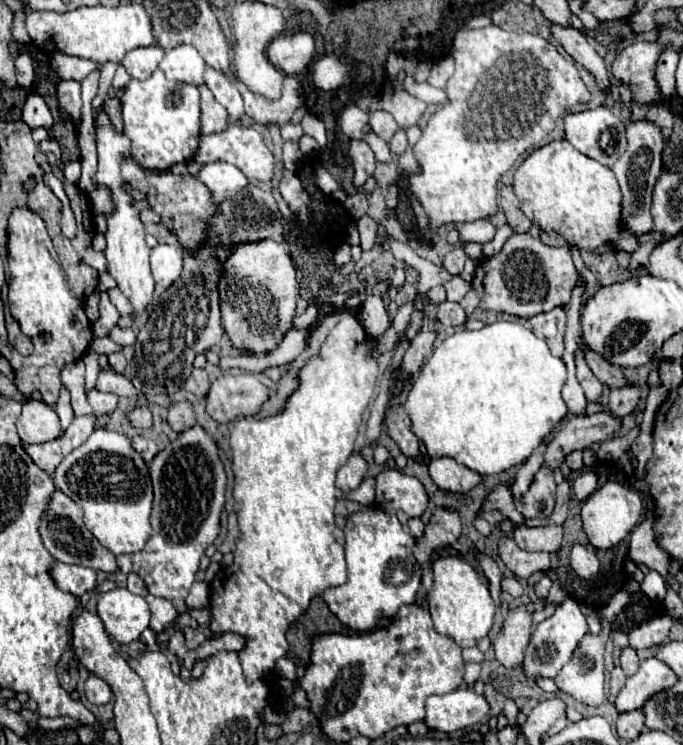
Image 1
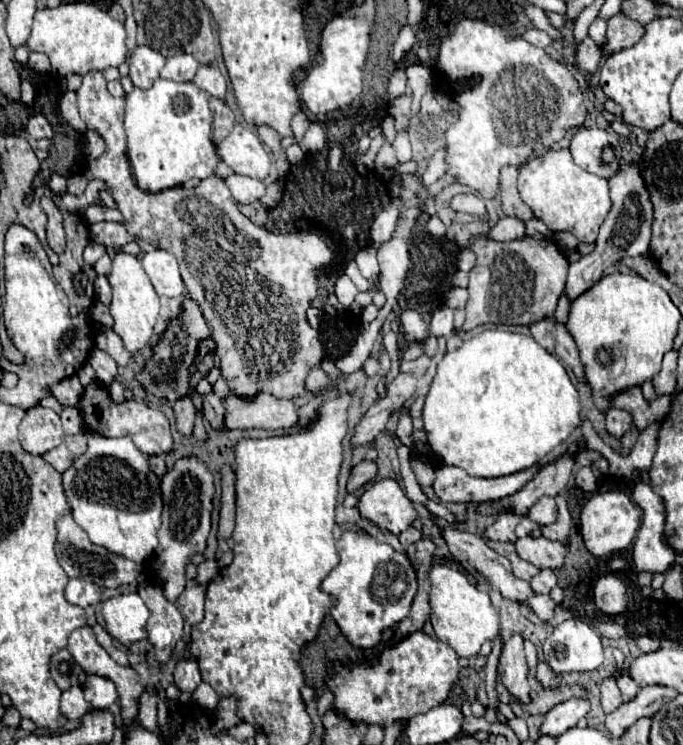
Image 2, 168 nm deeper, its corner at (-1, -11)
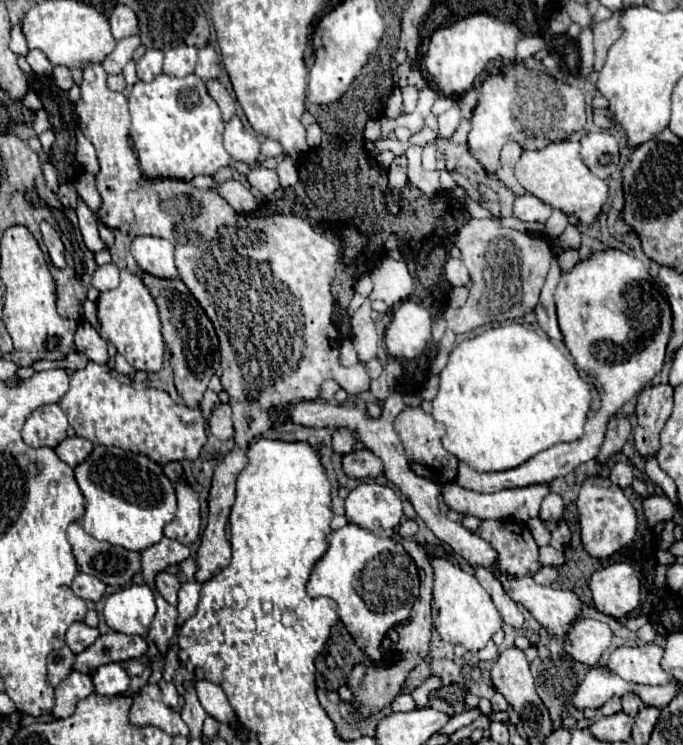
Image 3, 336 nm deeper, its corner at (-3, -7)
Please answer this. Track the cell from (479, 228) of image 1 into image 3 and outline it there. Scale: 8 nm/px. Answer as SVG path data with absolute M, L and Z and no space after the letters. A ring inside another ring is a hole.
M525 193L525 195L515 199L515 215L521 221L545 223L551 213L553 213L553 209L547 203L543 203L541 199L537 199L535 195L531 195L531 193Z

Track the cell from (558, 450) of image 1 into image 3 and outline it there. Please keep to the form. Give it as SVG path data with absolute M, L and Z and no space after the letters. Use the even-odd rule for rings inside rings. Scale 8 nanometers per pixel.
M447 483L441 489L443 501L449 509L463 513L463 515L473 515L479 519L501 519L501 521L529 521L539 515L539 507L543 497L549 493L547 485L529 485L525 489L503 489L497 493L475 493L471 489L459 487L457 483Z

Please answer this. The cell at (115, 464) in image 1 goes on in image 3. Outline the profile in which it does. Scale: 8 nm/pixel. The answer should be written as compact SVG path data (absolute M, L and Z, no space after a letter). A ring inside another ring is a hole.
M97 445L93 453L75 467L75 479L87 501L81 525L99 541L129 551L145 551L163 539L163 527L175 519L175 487L165 477L161 465L153 463L145 455Z

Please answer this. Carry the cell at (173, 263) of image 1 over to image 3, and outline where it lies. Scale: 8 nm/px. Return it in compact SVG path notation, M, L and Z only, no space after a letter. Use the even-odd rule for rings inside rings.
M139 235L131 243L131 253L137 265L157 277L175 279L177 267L173 263L173 243L153 235Z

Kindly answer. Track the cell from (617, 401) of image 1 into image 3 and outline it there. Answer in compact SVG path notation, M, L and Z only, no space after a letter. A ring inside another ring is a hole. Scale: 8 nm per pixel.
M611 417L609 425L607 425L607 433L605 433L605 441L599 449L597 461L605 463L609 457L613 457L615 453L619 453L627 441L631 433L631 425L625 417Z

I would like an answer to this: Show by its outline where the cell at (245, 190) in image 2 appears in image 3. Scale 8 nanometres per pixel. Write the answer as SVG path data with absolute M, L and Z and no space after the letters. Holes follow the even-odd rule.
M253 167L247 175L247 181L257 187L263 195L269 195L269 193L275 193L277 189L281 189L281 183L279 183L279 177L277 177L277 171L275 169L267 169L267 167Z

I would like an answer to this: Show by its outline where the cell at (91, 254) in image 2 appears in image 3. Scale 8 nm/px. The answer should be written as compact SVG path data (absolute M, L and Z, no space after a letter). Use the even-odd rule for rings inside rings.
M79 199L79 205L77 205L77 215L79 215L79 225L81 225L81 233L83 233L83 241L87 245L87 249L93 251L93 253L107 249L105 243L101 241L101 237L99 237L95 213L89 211L89 207L81 199Z

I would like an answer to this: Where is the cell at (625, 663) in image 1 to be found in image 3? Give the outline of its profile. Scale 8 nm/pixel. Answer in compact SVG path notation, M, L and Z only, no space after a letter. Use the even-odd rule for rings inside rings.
M629 693L629 695L623 697L623 711L625 711L627 715L635 717L635 715L639 713L639 709L641 709L641 699L639 699L637 695Z

